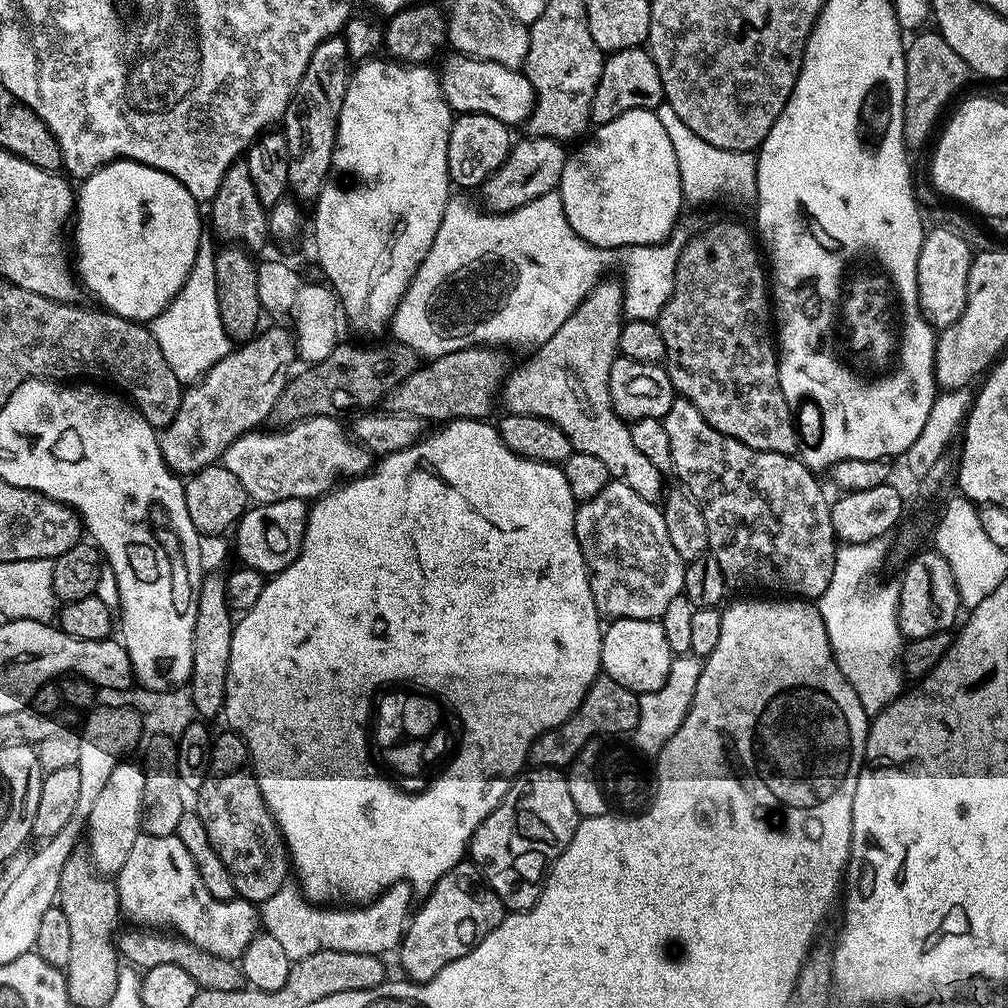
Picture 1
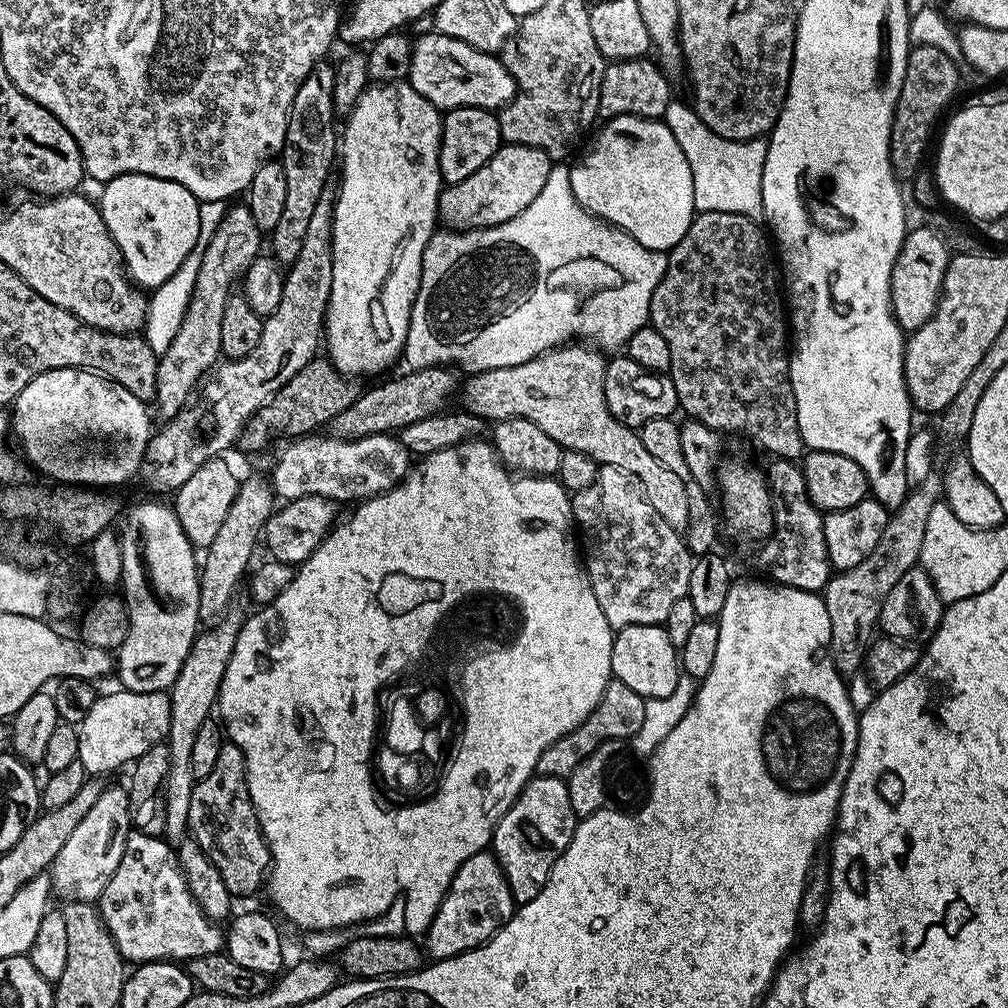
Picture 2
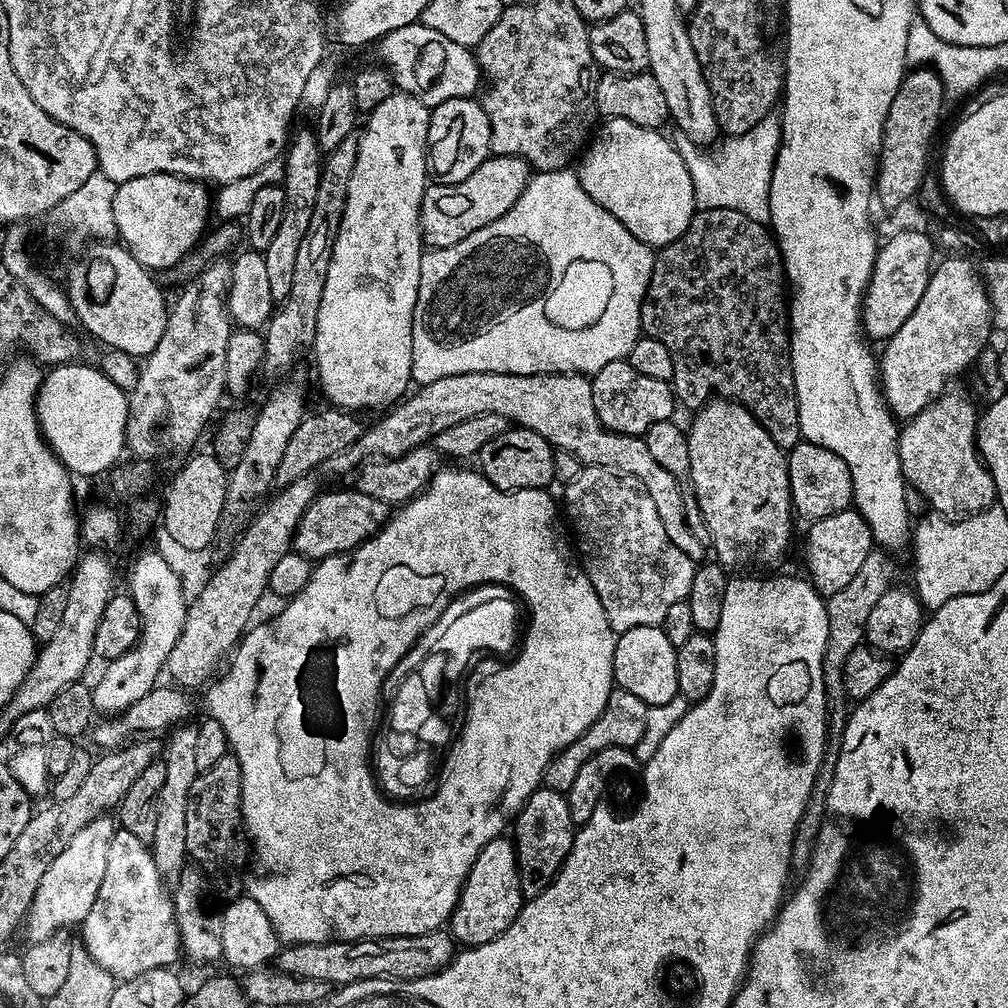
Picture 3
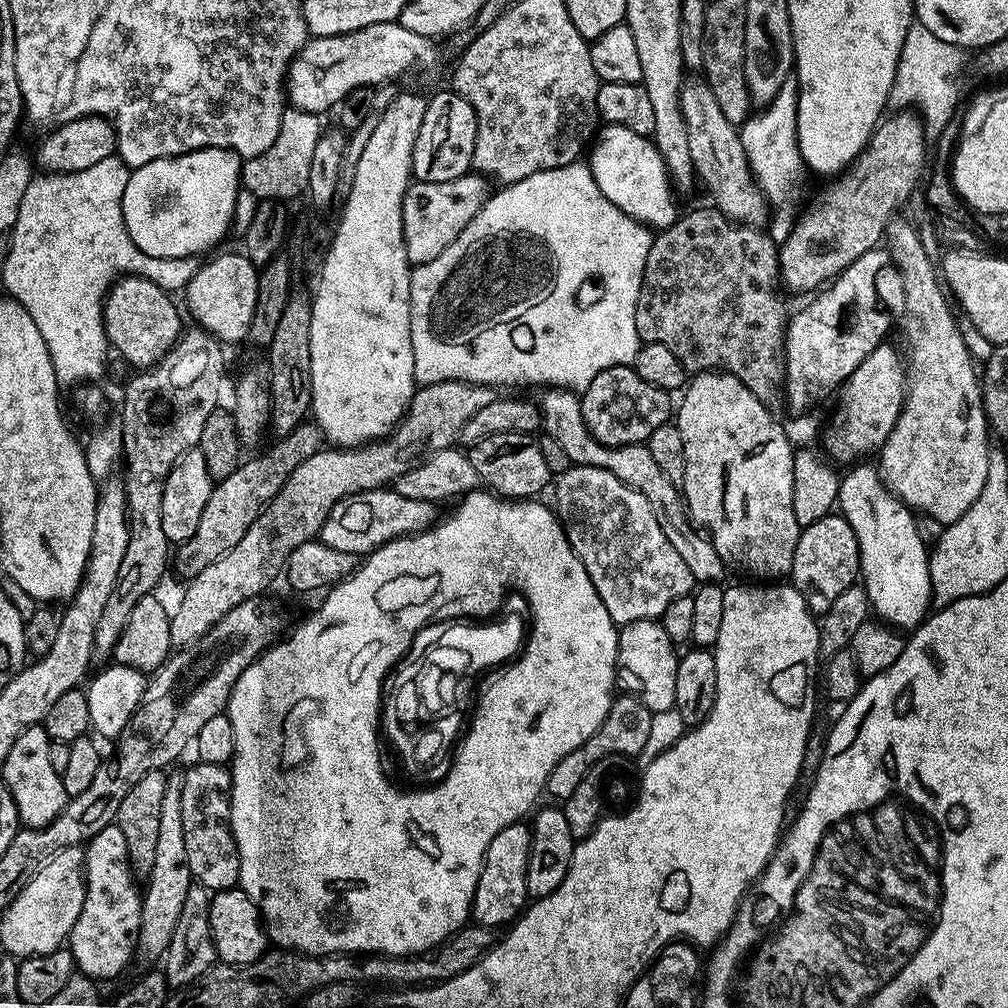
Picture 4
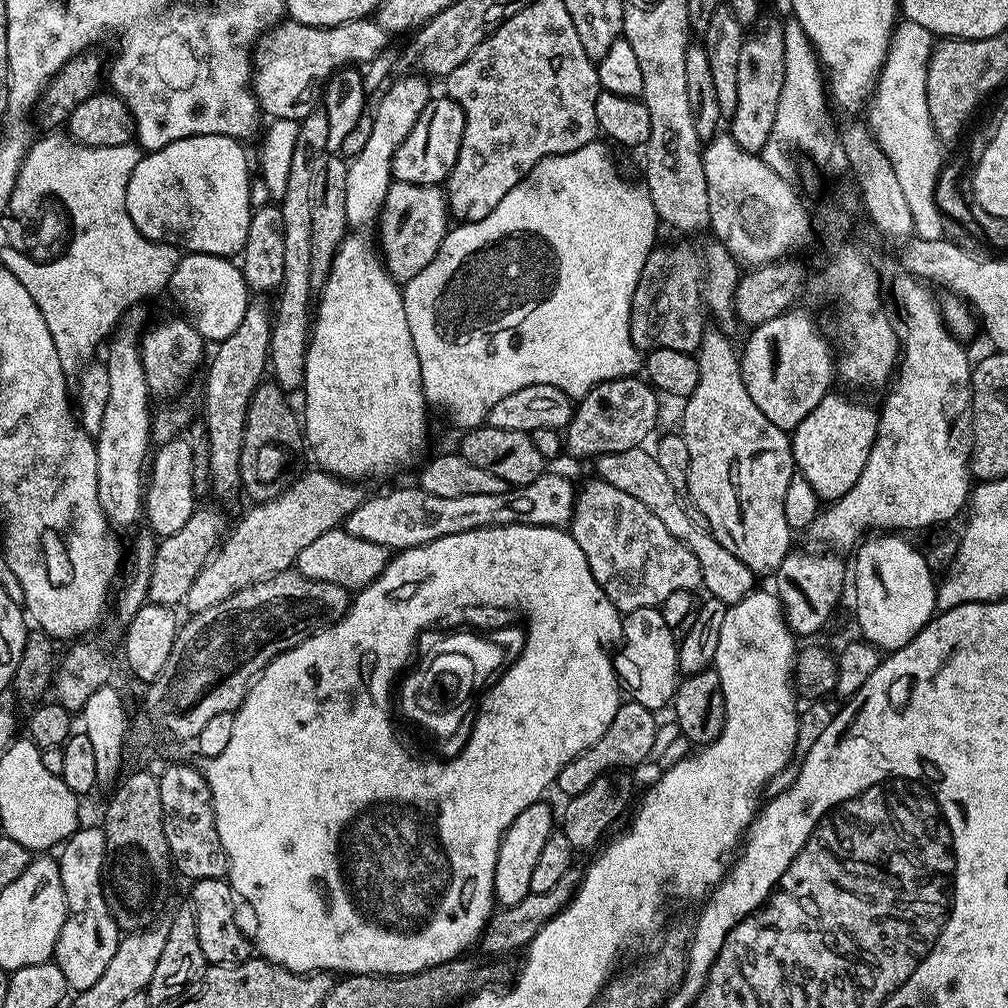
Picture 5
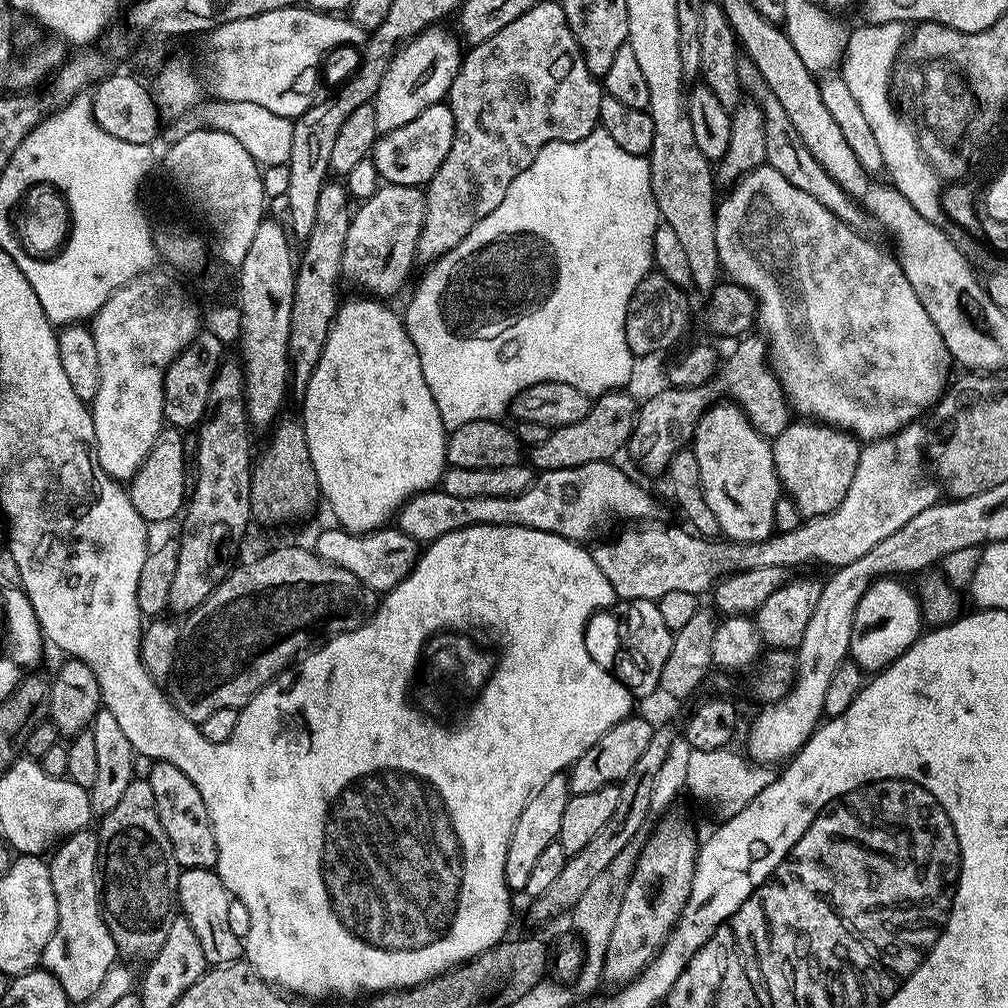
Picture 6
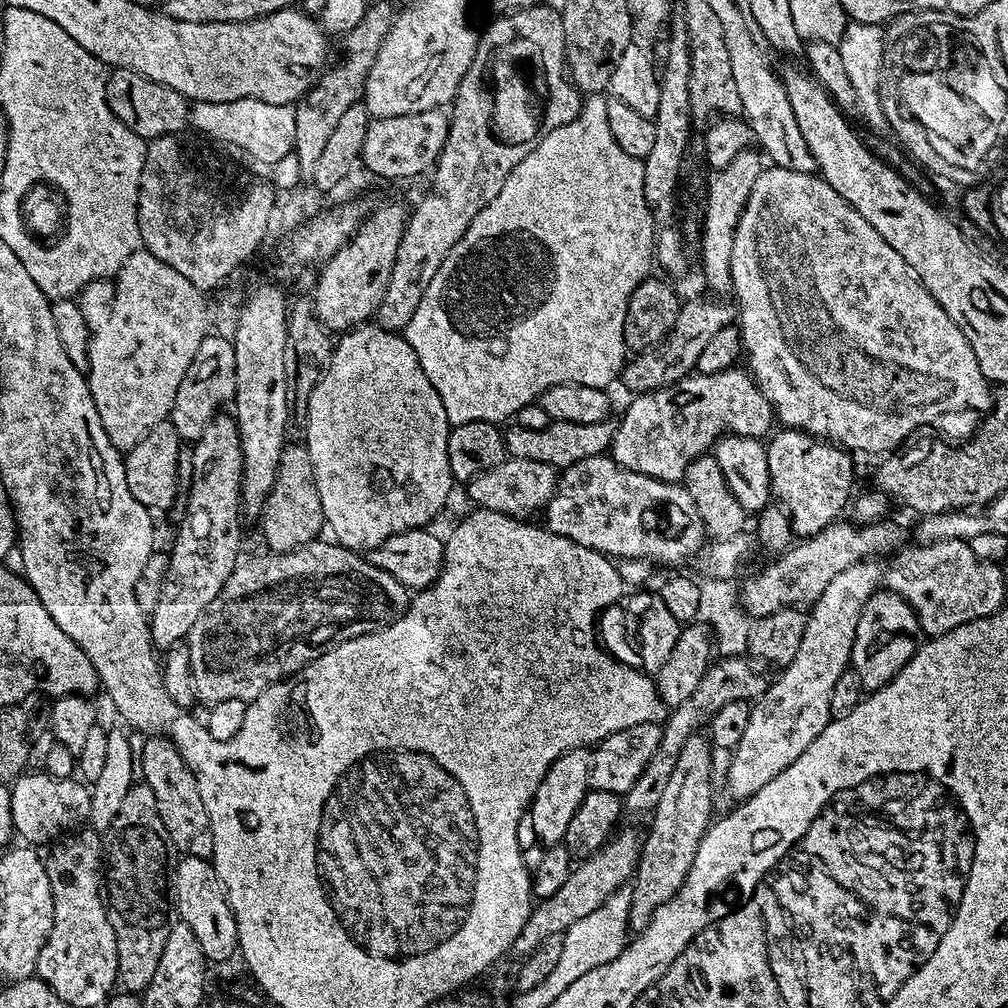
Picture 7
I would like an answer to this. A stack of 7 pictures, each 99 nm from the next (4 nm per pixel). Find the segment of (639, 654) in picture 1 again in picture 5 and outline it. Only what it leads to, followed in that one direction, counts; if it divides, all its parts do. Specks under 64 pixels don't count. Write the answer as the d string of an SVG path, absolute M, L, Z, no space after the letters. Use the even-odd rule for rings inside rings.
M659 607L629 612L623 617L622 623L622 649L624 648L624 660L628 663L622 668L622 680L627 691L628 688L632 691L631 699L653 710L667 709L672 703L672 695L676 693L678 683L678 638L670 626L666 626L666 618L662 618Z

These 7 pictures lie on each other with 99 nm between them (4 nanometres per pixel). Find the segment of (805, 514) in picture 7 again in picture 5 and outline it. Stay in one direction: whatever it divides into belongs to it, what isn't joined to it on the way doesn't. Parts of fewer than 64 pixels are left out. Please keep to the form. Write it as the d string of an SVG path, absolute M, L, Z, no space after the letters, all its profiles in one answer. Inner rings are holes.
M832 390L790 433L795 471L804 476L810 486L814 486L821 501L842 499L854 482L862 478L866 458L870 458L870 450L874 446L879 421L875 407L872 409L860 400L847 400Z

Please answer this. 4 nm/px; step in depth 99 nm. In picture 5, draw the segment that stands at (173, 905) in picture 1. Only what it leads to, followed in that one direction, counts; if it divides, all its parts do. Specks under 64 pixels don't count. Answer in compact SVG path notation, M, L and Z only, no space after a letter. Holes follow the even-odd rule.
M80 826L59 849L58 863L62 890L68 895L68 917L58 934L54 962L62 970L73 993L85 992L98 978L102 978L114 950L120 945L121 930L108 908L108 897L102 877L106 872L108 842L103 827Z

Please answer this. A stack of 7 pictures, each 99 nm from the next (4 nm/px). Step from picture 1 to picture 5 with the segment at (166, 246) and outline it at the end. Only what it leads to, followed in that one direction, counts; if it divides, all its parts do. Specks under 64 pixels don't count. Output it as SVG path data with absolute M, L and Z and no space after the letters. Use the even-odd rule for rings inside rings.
M206 134L182 138L178 142L170 142L170 146L162 146L162 150L141 155L126 186L126 210L134 226L147 240L184 243L189 253L208 252L229 258L243 253L254 211L250 202L253 177L248 173L248 156L244 147L232 136Z

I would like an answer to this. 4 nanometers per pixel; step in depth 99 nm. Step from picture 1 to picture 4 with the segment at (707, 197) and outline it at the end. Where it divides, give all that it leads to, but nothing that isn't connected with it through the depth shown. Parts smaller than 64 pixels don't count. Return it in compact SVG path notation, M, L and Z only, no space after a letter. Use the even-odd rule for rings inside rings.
M795 79L782 82L782 90L768 105L739 125L740 141L746 150L752 177L764 194L764 199L773 209L780 208L792 196L792 191L804 180L806 165L798 150L798 94L800 89Z

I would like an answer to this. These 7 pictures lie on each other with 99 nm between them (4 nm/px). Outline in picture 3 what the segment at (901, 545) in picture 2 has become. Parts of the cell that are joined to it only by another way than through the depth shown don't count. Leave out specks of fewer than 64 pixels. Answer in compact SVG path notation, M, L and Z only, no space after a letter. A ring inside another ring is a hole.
M873 550L868 555L866 562L862 562L862 567L858 570L858 574L854 574L854 579L842 590L838 590L838 594L827 597L828 605L828 637L826 638L826 650L822 658L822 678L824 679L824 689L828 695L828 731L832 736L843 738L844 727L848 724L850 715L850 701L846 694L846 686L844 685L844 671L846 670L846 658L850 658L850 650L854 650L859 644L865 643L864 631L866 630L866 618L870 618L870 609L878 602L878 598L882 598L882 594L886 594L888 588L893 587L894 580L892 575L895 574L896 568L892 565L892 560L887 551Z

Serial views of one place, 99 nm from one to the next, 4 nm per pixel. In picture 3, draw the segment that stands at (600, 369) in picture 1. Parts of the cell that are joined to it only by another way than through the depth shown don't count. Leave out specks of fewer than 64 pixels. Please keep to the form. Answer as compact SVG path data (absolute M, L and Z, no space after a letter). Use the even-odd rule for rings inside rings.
M493 372L450 374L446 378L438 378L438 382L419 385L415 390L416 393L405 395L395 407L385 411L385 416L373 428L372 425L365 427L354 446L330 461L330 468L336 472L348 472L351 468L352 471L359 469L361 464L375 456L401 456L435 441L442 430L466 418L474 418L474 414L502 414L513 425L542 434L553 449L570 450L570 454L579 458L581 465L617 468L626 470L626 474L634 474L634 478L650 490L650 498L654 498L654 507L658 510L658 518L662 518L662 526L666 526L666 534L670 534L670 542L674 542L674 546L694 562L705 559L704 544L688 525L688 504L680 489L681 477L670 474L666 466L657 462L641 437L618 434L602 426L598 410L594 408L592 381L587 375L578 372L543 372L533 376Z

